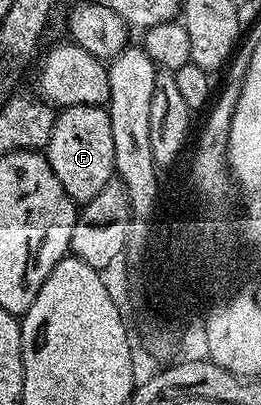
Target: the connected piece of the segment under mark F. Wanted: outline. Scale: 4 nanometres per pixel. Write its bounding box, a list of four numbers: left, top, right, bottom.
[47,106,115,203]

